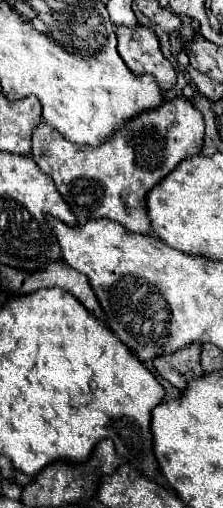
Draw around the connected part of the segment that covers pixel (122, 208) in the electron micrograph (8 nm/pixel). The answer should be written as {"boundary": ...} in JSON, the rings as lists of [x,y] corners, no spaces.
{"boundary":[[[183,99],[183,105],[179,101],[173,101],[173,105],[163,103],[149,113],[137,115],[101,147],[69,143],[51,125],[41,123],[33,133],[31,157],[55,181],[57,191],[81,223],[107,217],[133,233],[151,235],[145,205],[147,193],[185,157],[199,155],[201,147],[203,115],[191,101]]]}

